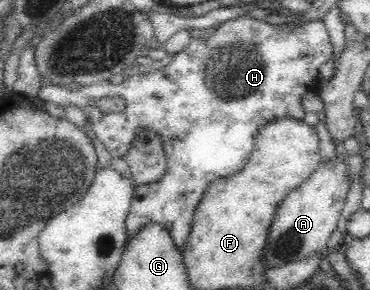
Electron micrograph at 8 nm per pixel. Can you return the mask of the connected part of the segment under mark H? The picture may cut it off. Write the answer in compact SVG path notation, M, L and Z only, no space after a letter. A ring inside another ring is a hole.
M236 17L232 20L227 20L226 22L220 23L220 26L216 28L216 32L212 34L209 38L191 38L189 44L178 53L174 53L174 57L168 66L163 70L158 70L157 72L152 72L148 75L134 75L132 78L127 78L126 82L122 84L111 84L111 82L100 82L100 84L92 86L84 86L78 88L78 90L73 90L71 88L65 88L64 86L48 86L44 85L42 90L37 93L37 97L42 99L42 102L52 103L52 105L57 105L63 108L75 108L77 107L84 113L87 120L92 125L94 134L102 142L102 145L106 147L106 150L112 155L113 158L124 158L131 148L131 143L133 142L135 133L140 128L151 128L156 130L162 143L164 143L164 151L166 151L167 157L167 169L162 175L160 180L155 183L148 182L147 185L134 185L132 189L132 200L130 200L130 207L128 215L125 219L126 228L126 242L124 242L124 248L129 244L132 237L135 237L136 233L139 233L140 229L146 228L146 226L162 226L164 229L168 229L168 233L172 235L172 241L174 241L174 247L178 251L183 251L184 245L187 244L189 234L192 229L192 222L196 216L196 210L198 210L199 202L202 200L204 193L207 191L208 185L218 178L224 178L225 176L230 176L235 172L238 172L250 159L252 152L254 150L255 141L258 135L258 129L260 126L266 125L269 121L275 120L276 118L302 118L305 117L305 111L303 106L301 106L301 97L303 94L307 93L318 93L318 89L315 87L315 80L319 76L319 68L324 65L332 58L332 45L330 44L330 37L328 37L328 31L324 27L324 20L317 20L307 23L302 23L299 27L296 27L293 31L286 31L282 27L276 27L274 24L269 24L268 22L262 21L258 18L248 18L248 17ZM118 96L126 101L126 110L120 112L120 114L105 114L99 107L96 106L96 101L105 98Z

